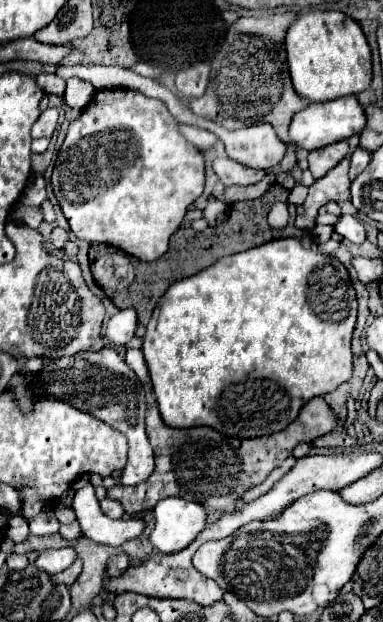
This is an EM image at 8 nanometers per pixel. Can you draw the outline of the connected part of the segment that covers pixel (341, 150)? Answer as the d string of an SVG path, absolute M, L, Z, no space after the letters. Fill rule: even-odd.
M340 140L336 144L328 144L328 148L318 148L308 154L310 172L314 178L324 176L324 172L332 170L344 156L348 154L348 142Z

